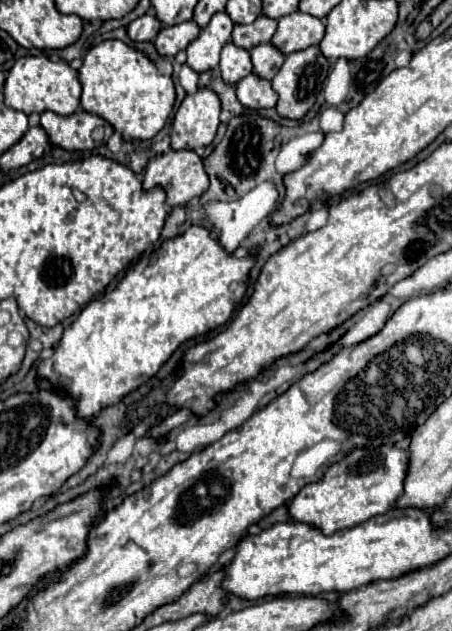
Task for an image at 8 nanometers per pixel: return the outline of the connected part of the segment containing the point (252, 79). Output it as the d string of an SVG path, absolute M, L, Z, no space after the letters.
M251 73L237 83L237 99L247 109L269 109L275 107L279 95L275 95L271 81L259 79L259 75Z

